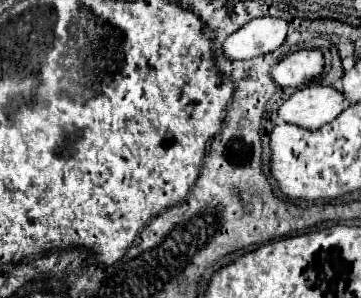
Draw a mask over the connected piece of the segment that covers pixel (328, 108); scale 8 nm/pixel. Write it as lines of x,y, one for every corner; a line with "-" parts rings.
310,85
298,89
288,101
278,109
278,119
298,125
302,129
314,131
330,121
334,121
344,111
342,93
326,85

